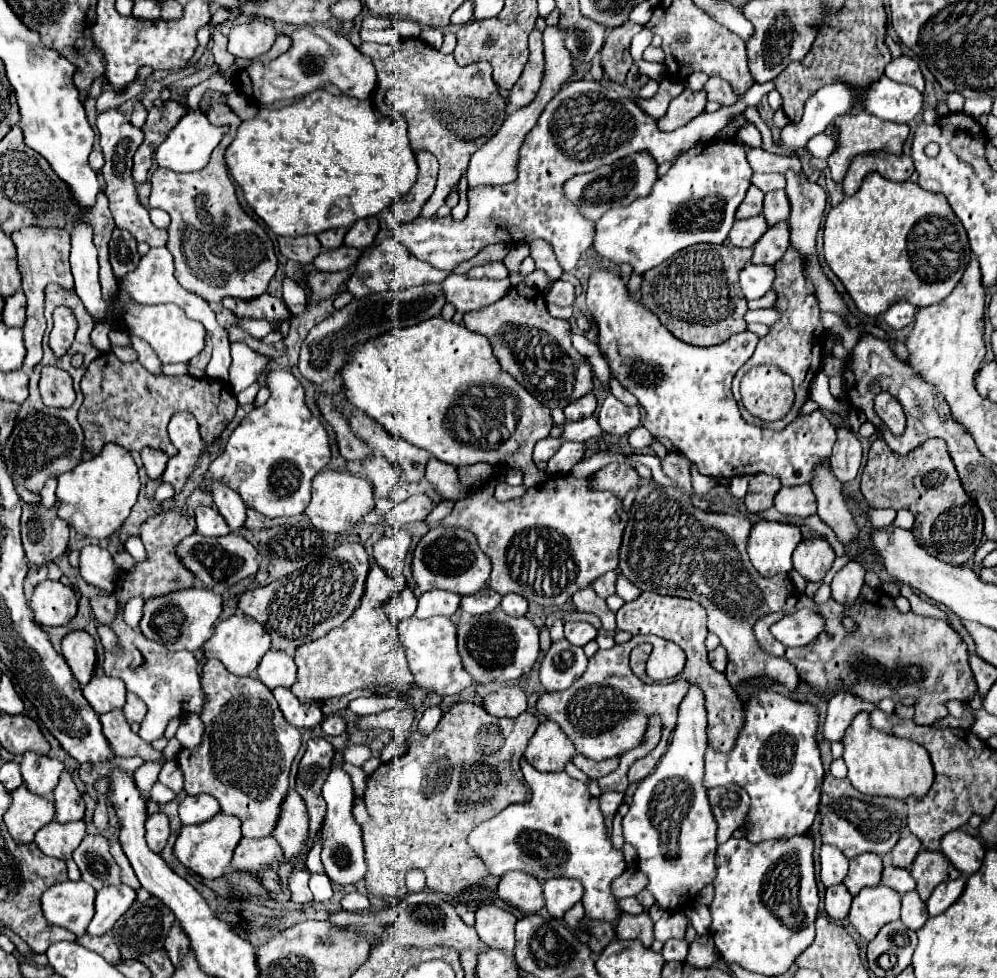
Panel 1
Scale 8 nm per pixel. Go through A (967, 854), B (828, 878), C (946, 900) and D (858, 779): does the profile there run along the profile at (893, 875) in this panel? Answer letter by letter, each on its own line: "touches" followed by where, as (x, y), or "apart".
A: apart
B: apart
C: apart
D: apart

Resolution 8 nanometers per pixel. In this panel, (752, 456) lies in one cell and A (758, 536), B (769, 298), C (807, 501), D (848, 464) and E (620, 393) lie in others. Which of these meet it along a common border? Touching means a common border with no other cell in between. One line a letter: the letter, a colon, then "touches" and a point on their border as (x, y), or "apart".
A: apart
B: apart
C: touches (795, 485)
D: touches (834, 442)
E: touches (625, 388)

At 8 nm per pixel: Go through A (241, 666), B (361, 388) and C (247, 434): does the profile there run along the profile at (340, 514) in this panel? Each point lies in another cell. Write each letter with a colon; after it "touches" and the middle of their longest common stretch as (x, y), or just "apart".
A: apart
B: apart
C: touches (311, 488)

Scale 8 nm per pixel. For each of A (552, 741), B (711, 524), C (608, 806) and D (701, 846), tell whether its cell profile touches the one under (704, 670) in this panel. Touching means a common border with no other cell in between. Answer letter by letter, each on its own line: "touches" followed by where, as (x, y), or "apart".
A: apart
B: touches (684, 598)
C: apart
D: touches (705, 709)

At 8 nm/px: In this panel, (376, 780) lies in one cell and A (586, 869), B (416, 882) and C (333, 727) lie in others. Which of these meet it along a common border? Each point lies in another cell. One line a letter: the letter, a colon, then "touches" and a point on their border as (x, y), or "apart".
A: touches (497, 814)
B: touches (409, 870)
C: apart

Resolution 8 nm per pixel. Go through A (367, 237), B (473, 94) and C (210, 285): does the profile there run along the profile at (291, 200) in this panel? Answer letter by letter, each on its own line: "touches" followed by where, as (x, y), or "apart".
A: touches (360, 219)
B: touches (380, 111)
C: touches (228, 146)

